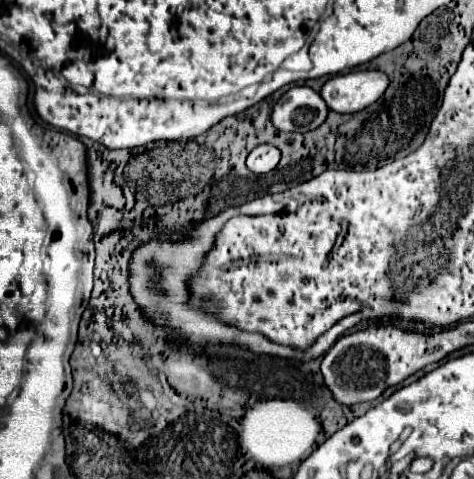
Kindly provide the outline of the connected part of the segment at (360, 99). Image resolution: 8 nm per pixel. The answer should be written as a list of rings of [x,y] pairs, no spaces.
[[[355,70],[327,80],[321,88],[321,98],[329,110],[353,114],[377,102],[387,84],[389,78],[379,70]]]

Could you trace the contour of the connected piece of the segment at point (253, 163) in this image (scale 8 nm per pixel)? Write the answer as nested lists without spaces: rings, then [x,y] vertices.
[[[261,144],[247,156],[247,168],[257,176],[267,174],[279,164],[279,156],[281,156],[281,152],[275,146]]]

